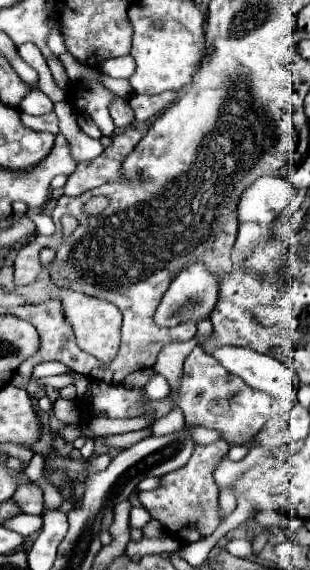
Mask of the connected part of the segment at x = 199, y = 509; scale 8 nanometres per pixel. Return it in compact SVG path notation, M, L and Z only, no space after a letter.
M215 440L207 446L197 444L189 462L183 468L177 468L163 476L161 488L139 494L139 500L149 510L149 514L183 542L197 542L211 536L223 520L219 516L219 490L213 480L213 470L219 460L227 456L227 450L229 444L225 440Z

